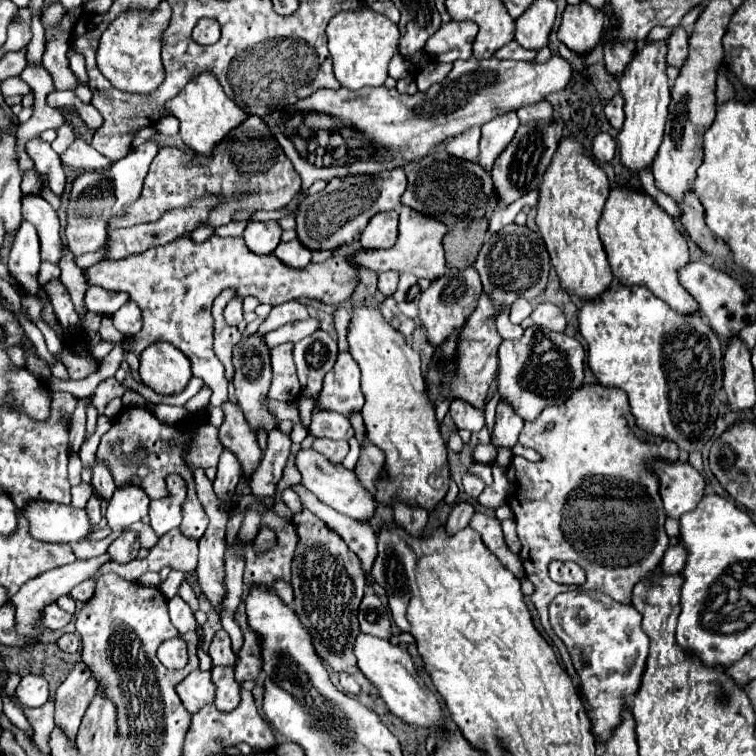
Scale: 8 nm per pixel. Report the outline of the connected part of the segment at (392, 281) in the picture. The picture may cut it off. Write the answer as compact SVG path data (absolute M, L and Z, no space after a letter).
M389 271L389 273L381 273L379 275L379 291L385 295L385 297L391 297L397 289L397 279L399 279L399 273L395 271Z

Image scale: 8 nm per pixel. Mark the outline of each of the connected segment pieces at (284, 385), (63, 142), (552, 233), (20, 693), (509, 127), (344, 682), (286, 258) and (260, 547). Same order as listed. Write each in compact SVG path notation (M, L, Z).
M283 343L271 349L273 381L269 387L269 397L277 401L293 403L301 395L301 385L293 363L293 343Z
M63 125L63 127L57 129L57 139L51 143L51 147L53 147L55 153L61 155L73 141L75 141L75 133L73 133L73 129L67 127L67 125Z
M565 135L541 179L537 203L537 227L545 239L551 263L563 289L573 289L577 299L599 297L613 281L603 243L597 233L597 221L609 197L611 183L605 171L585 155L585 147L573 135Z
M25 675L15 689L15 697L25 707L41 707L49 699L49 683L39 675Z
M509 111L509 115L497 115L493 117L493 121L481 127L481 143L479 143L481 167L485 169L493 167L495 157L511 143L517 127L519 127L519 117L515 111Z
M341 673L339 683L341 683L343 691L345 691L345 693L349 693L349 695L357 695L357 693L361 691L361 687L359 687L357 679L355 679L353 675L349 675L349 673Z
M295 239L295 241L289 241L289 243L281 243L273 255L287 267L293 267L293 269L303 269L309 265L311 261L311 253Z
M263 527L261 533L257 535L255 549L257 549L257 551L269 551L269 547L273 547L273 539L277 539L277 537L273 535L273 531L269 531L269 527Z

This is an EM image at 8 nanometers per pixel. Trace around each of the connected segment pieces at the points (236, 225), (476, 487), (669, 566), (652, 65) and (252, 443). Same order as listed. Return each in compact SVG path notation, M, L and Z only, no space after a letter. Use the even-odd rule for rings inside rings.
M233 221L233 223L227 223L219 229L215 229L215 235L217 237L239 237L245 229L245 221Z
M465 473L465 475L463 475L463 487L465 487L465 491L467 491L469 497L479 497L481 491L485 489L485 483L483 483L477 475Z
M677 543L675 547L669 547L667 553L663 555L663 561L661 561L663 573L667 573L667 575L681 573L681 569L685 565L685 559L687 559L687 551L685 551L683 543Z
M643 41L639 43L633 59L621 75L621 95L625 99L625 125L619 133L621 163L633 171L651 167L653 157L663 139L663 127L667 121L669 107L669 79L667 79L667 43L665 41Z
M227 401L223 405L223 413L225 423L219 427L219 439L229 451L233 451L233 455L237 455L243 469L243 477L249 479L259 467L263 451L259 449L257 437L251 431L249 423L245 423L245 415L241 415L241 409L235 403Z

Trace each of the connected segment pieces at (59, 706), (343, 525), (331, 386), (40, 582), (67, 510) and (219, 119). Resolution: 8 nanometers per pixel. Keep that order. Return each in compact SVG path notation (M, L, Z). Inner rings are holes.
M79 661L67 679L59 685L55 695L55 723L65 731L69 739L77 735L81 717L95 695L99 681L93 677L89 667Z
M295 485L297 493L301 495L303 507L307 507L311 513L315 513L319 519L323 519L325 523L329 523L329 527L333 527L335 531L341 533L341 537L347 541L349 549L359 555L361 561L361 569L367 573L369 567L375 561L375 553L377 553L377 539L375 539L375 531L371 529L369 523L357 523L347 519L341 513L335 513L331 507L327 507L325 503L321 503L313 493L305 491L303 487Z
M339 353L335 367L323 379L319 407L343 413L347 417L351 411L361 411L363 403L359 365L349 353Z
M105 553L105 555L101 555L101 557L93 557L93 559L85 559L85 561L73 561L73 563L69 563L69 565L63 565L63 567L57 567L57 569L53 569L53 571L45 571L43 575L39 575L39 577L35 577L35 579L31 579L29 583L25 583L13 597L11 597L11 603L15 605L15 611L17 611L17 631L19 633L23 633L23 635L41 635L41 627L37 627L37 617L41 615L41 609L43 607L47 607L49 603L53 603L53 601L57 601L59 597L63 597L63 595L69 595L69 591L75 587L75 585L79 585L79 583L83 583L83 581L87 581L87 579L91 579L105 563L109 563L111 559L109 559L109 553Z
M35 501L21 515L31 521L31 535L47 543L75 543L93 533L85 509L73 505Z
M201 73L187 83L179 95L169 99L167 103L169 113L179 119L179 133L187 147L191 147L195 153L211 155L215 145L237 125L245 121L245 111L241 111L223 91L217 77L213 73Z

